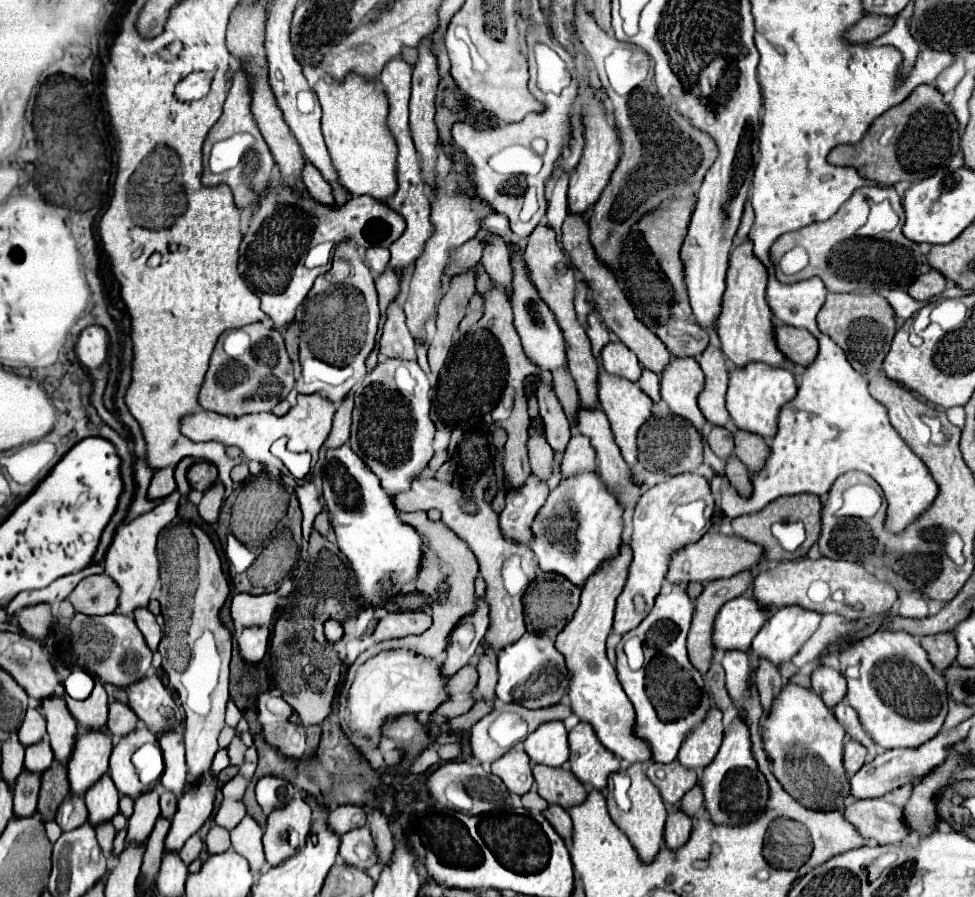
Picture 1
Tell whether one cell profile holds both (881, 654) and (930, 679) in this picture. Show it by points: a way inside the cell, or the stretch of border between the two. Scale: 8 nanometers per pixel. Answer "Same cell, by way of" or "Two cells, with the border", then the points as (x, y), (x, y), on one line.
Same cell, by way of (918, 660), (931, 676)

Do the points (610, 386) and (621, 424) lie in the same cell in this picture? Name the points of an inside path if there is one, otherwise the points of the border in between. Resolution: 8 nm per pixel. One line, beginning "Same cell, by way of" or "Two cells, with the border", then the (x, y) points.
Same cell, by way of (616, 405)

